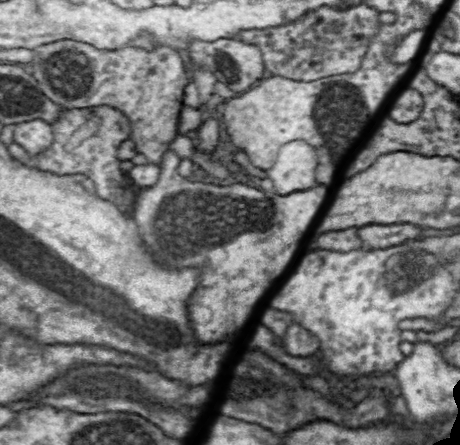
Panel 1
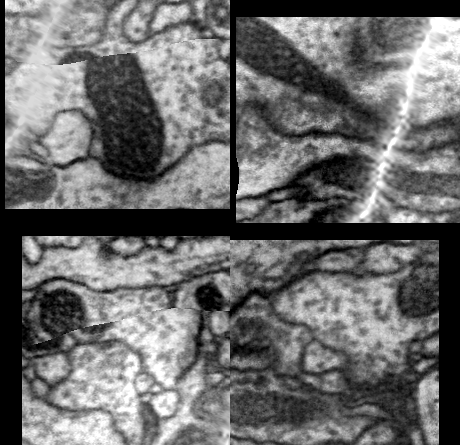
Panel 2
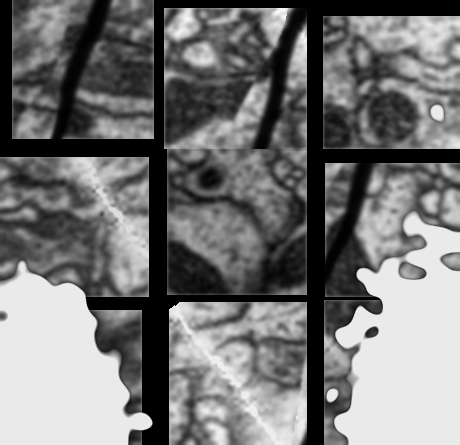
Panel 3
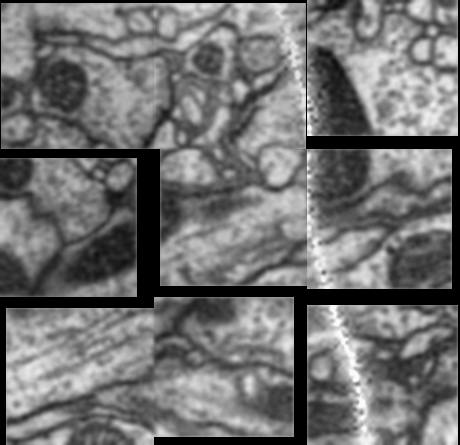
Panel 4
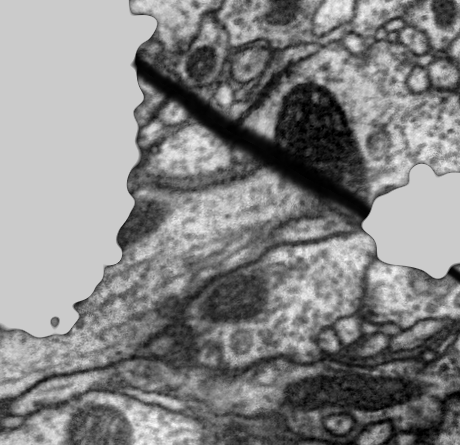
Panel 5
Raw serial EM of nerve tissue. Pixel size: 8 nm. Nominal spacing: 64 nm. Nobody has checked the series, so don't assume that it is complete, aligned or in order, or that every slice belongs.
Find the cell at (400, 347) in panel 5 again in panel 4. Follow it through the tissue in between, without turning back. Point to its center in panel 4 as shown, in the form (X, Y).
(420, 342)

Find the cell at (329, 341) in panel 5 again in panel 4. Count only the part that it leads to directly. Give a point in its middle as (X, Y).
(321, 369)

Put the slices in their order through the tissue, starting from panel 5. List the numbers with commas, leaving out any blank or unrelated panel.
5, 4, 3, 2, 1

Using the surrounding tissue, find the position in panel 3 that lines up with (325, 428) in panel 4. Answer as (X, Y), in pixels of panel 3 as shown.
(10, 256)

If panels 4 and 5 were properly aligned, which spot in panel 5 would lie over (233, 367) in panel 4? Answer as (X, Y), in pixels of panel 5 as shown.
(252, 357)

